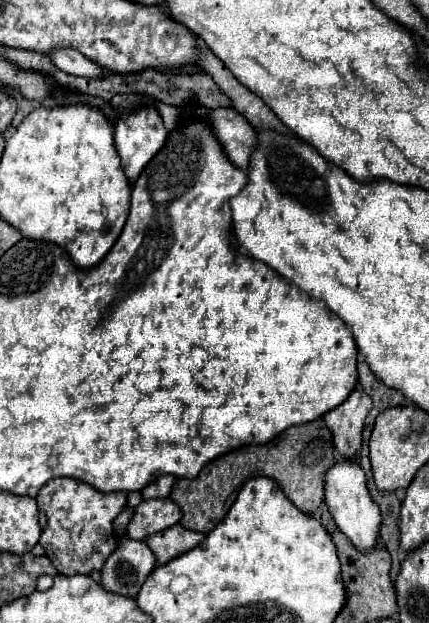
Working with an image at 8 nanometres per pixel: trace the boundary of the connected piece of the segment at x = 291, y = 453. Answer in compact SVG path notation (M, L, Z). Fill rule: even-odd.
M324 419L290 427L276 441L264 445L246 445L210 461L196 479L180 479L174 485L170 499L182 507L182 525L192 531L210 533L230 511L242 485L256 475L266 475L280 483L286 497L302 511L314 513L324 501L324 475L336 463L332 433Z

